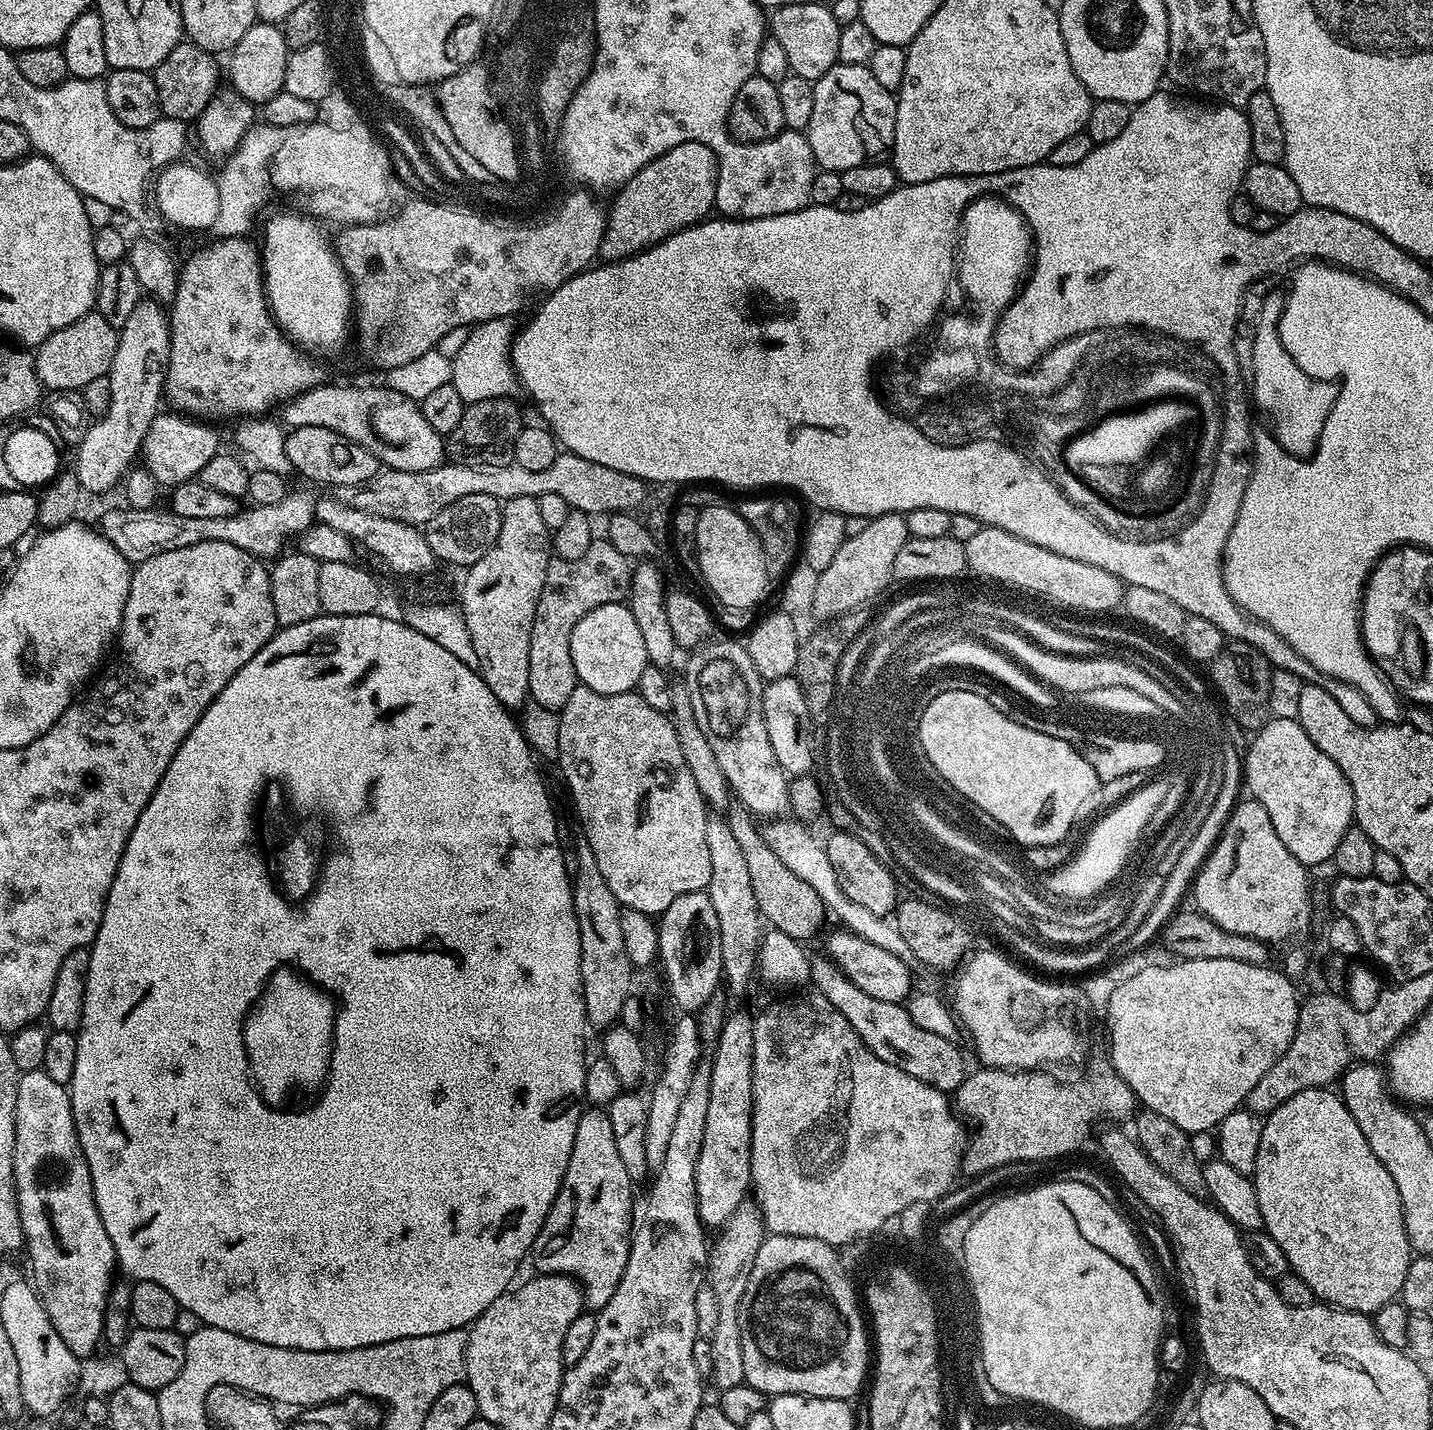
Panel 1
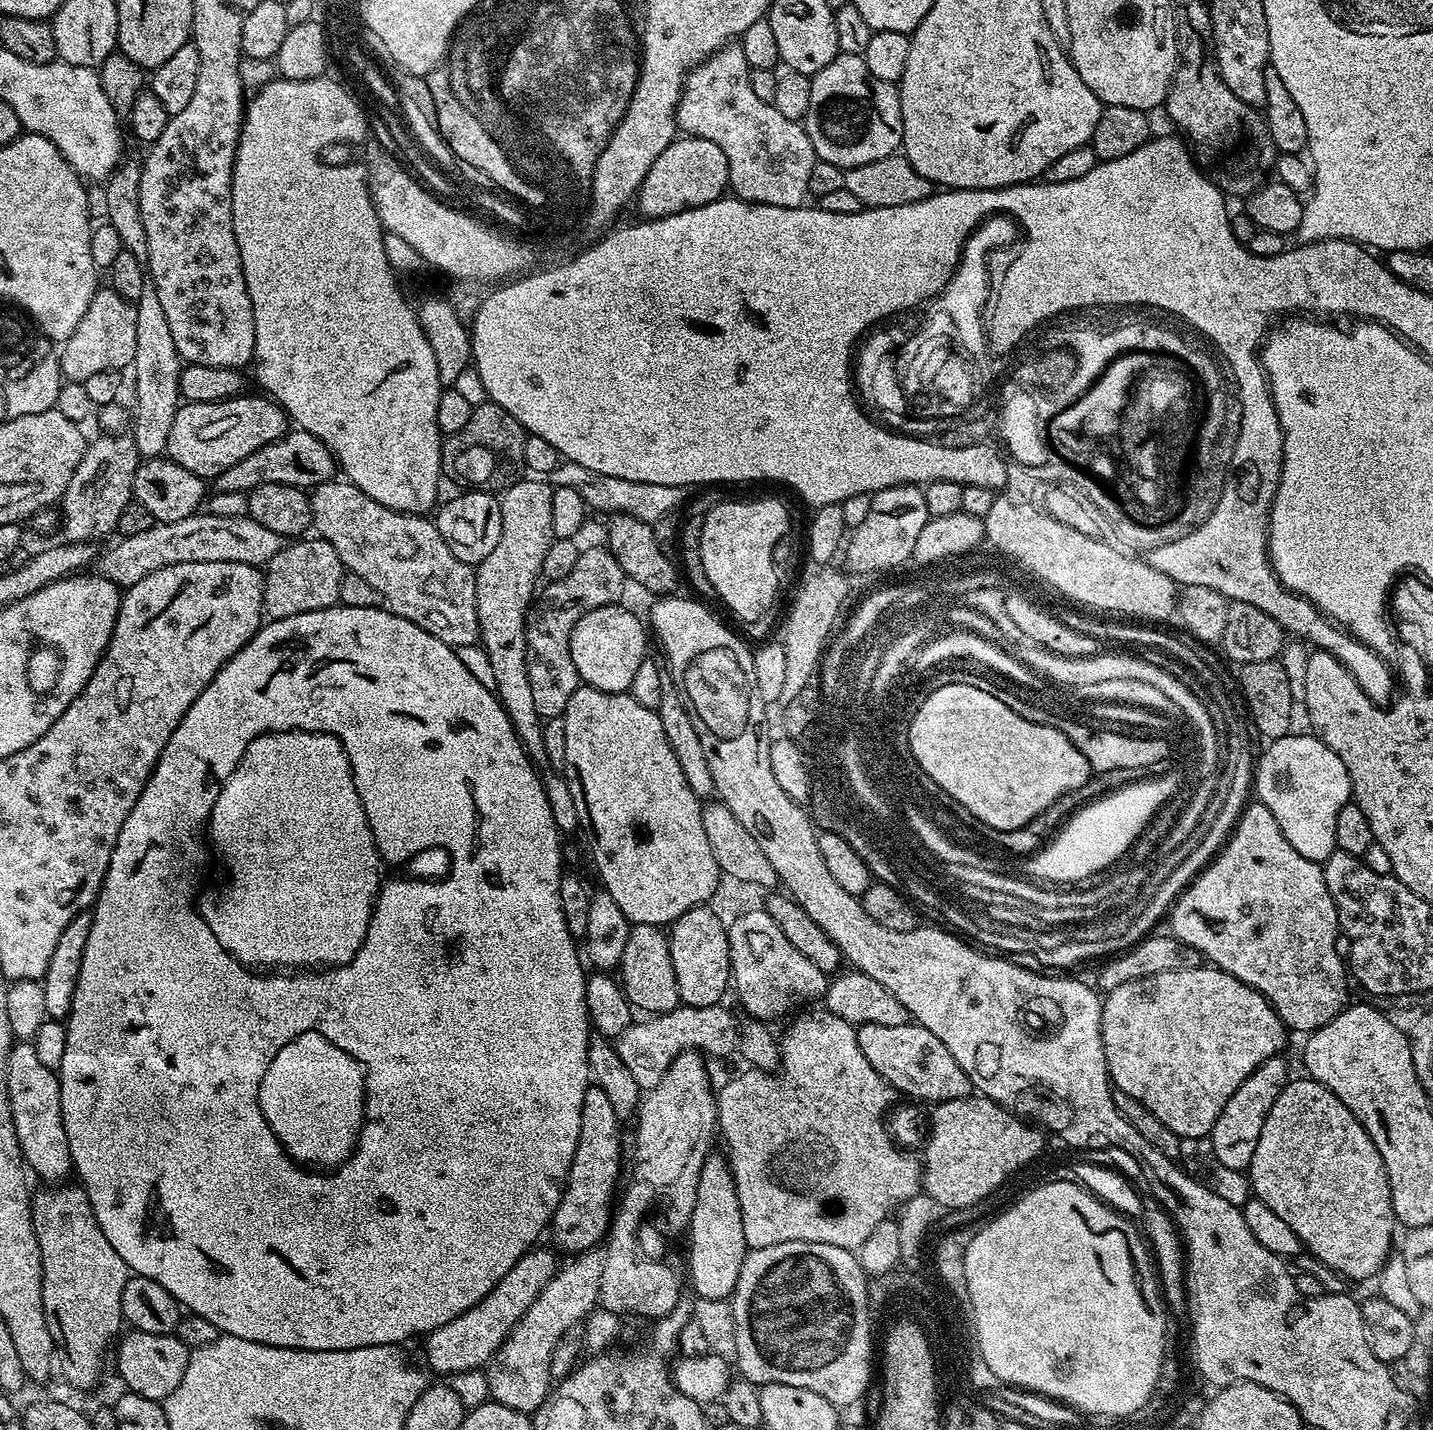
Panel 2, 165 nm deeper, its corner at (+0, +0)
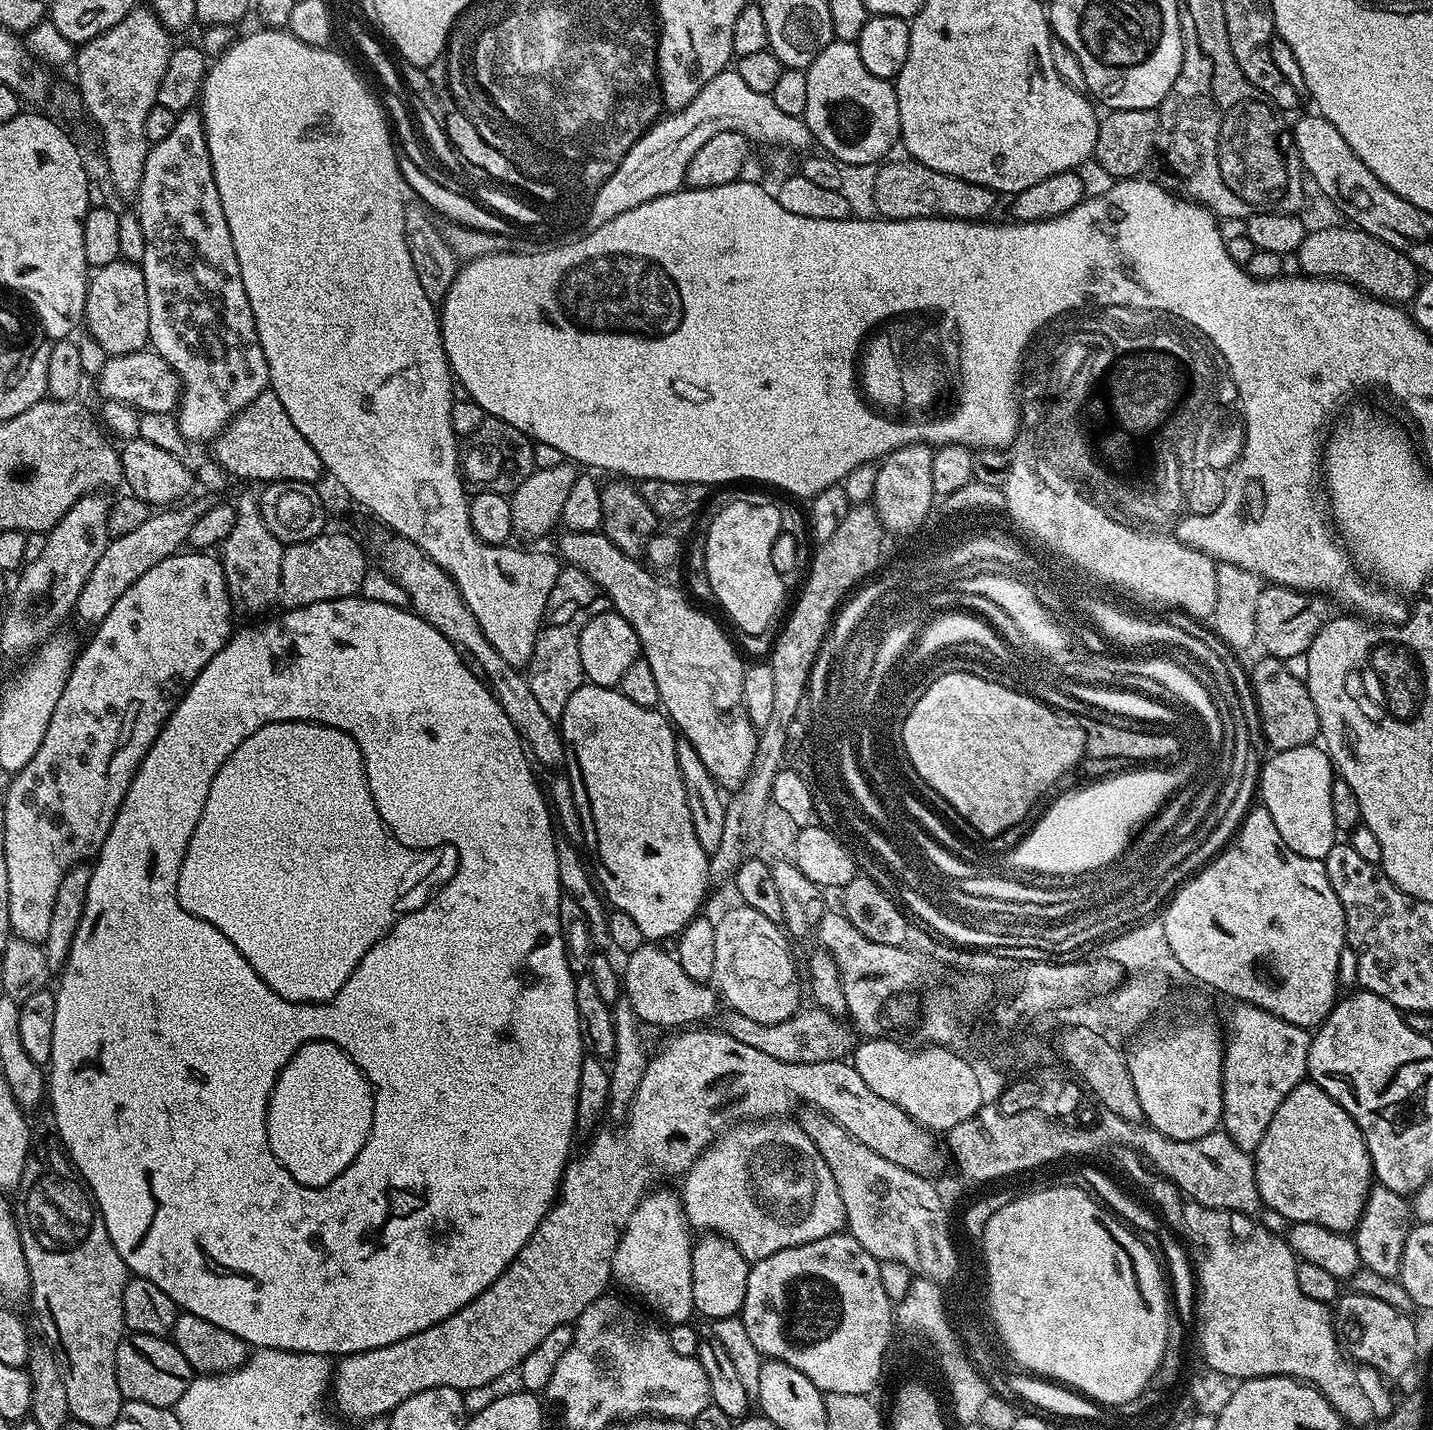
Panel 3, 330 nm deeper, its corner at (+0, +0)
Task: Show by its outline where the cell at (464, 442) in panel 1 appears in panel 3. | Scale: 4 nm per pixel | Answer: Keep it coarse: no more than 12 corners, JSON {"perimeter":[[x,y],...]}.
{"perimeter":[[486,418],[462,448],[473,493],[508,496],[537,469],[533,441]]}

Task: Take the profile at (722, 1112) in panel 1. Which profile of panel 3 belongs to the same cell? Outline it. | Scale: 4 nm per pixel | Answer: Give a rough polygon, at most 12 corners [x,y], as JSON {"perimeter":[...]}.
{"perimeter":[[725,1236],[692,1246],[693,1306],[744,1310],[750,1261]]}

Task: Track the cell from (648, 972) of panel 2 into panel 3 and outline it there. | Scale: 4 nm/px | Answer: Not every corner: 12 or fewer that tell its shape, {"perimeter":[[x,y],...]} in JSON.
{"perimeter":[[644,942],[622,967],[641,1025],[680,1030],[715,1014],[715,987]]}

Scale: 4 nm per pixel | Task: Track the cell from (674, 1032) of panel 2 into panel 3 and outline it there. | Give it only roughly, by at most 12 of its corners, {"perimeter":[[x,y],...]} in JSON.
{"perimeter":[[824,1008],[776,1025],[728,1012],[730,1038],[813,1064],[847,1057],[853,1029]]}

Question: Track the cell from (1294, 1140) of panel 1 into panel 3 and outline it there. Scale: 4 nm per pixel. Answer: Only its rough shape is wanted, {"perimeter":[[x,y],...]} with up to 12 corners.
{"perimeter":[[1294,1086],[1254,1153],[1264,1208],[1355,1229],[1372,1159],[1326,1090]]}

